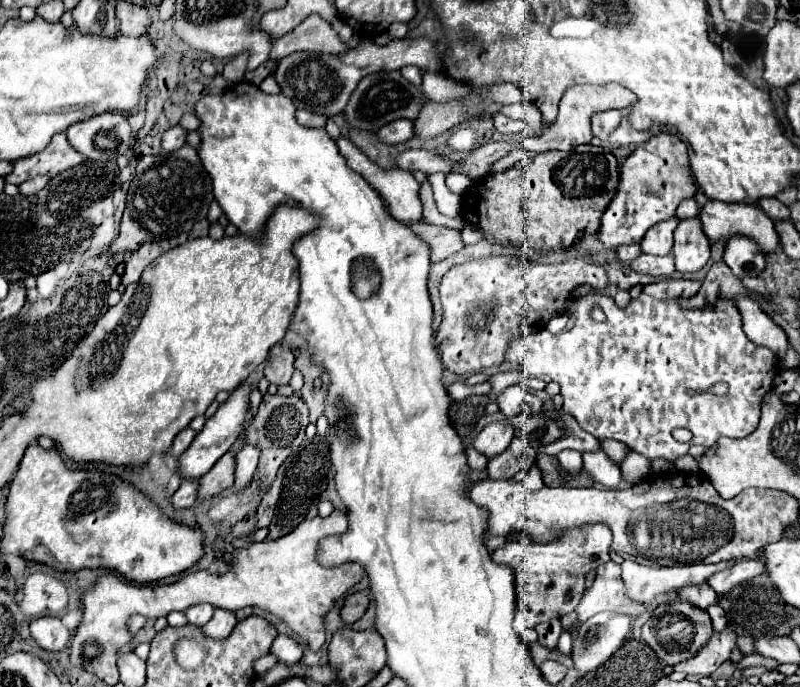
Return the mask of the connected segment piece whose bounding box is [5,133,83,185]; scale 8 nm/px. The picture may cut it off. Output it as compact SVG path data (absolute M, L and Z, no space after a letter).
M57 133L51 143L37 155L19 159L13 163L13 173L5 177L7 183L21 185L23 181L37 177L37 175L49 175L55 177L57 173L71 169L73 165L79 165L83 157L69 145L65 133Z

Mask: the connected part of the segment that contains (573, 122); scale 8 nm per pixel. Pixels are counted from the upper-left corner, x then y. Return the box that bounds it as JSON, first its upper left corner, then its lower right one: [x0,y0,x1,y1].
[527,83,637,153]

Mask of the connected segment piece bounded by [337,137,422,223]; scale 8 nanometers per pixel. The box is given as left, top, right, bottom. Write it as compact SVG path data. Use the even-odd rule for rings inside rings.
M337 139L337 147L341 151L341 155L345 157L347 165L357 171L359 175L363 175L373 189L377 189L381 193L381 197L387 201L389 205L389 213L397 219L397 221L403 223L416 223L422 217L422 202L420 197L417 197L417 191L420 190L420 184L415 181L415 177L409 173L409 171L404 171L401 169L381 169L377 167L373 161L369 161L369 157L359 151L349 139Z

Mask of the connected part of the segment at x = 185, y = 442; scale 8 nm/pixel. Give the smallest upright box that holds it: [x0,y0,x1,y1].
[171,427,195,457]

